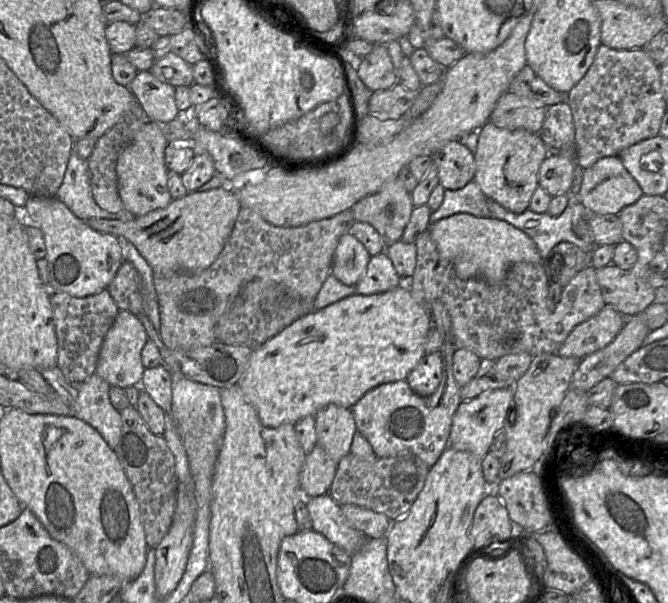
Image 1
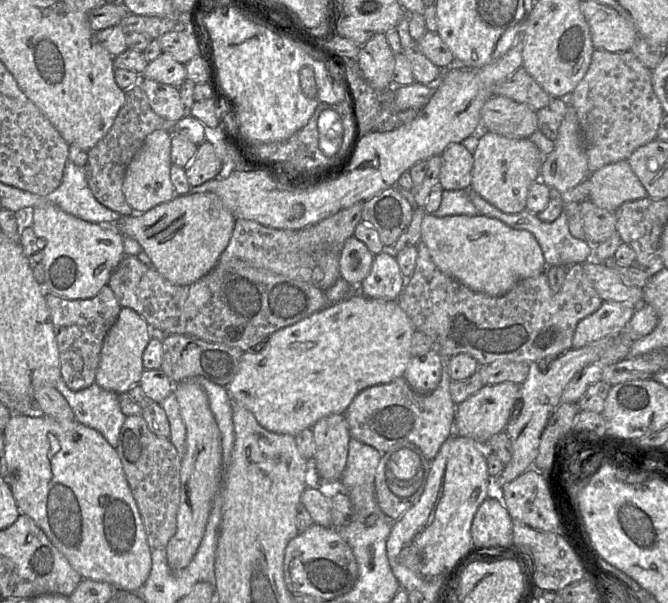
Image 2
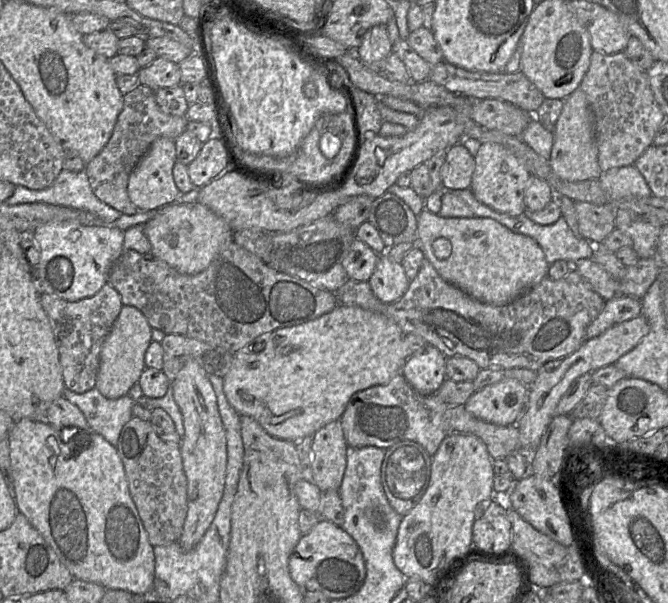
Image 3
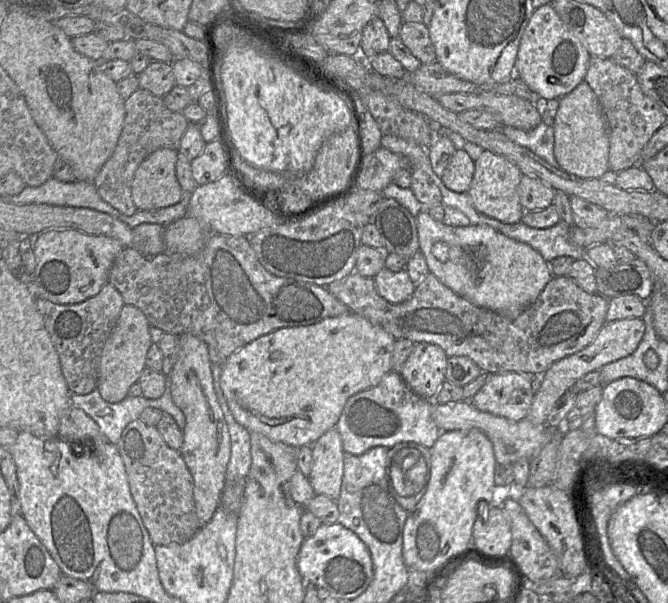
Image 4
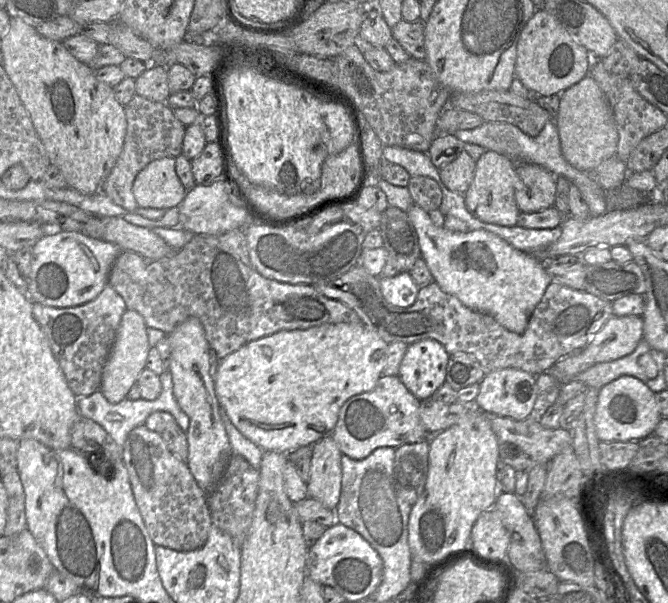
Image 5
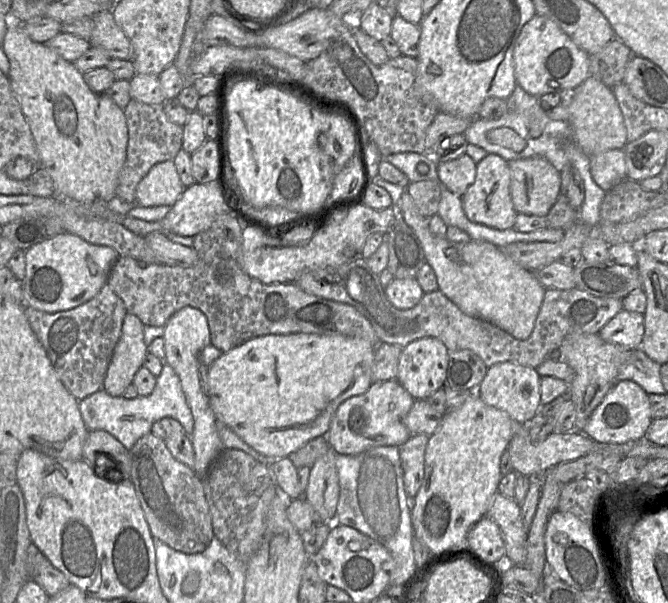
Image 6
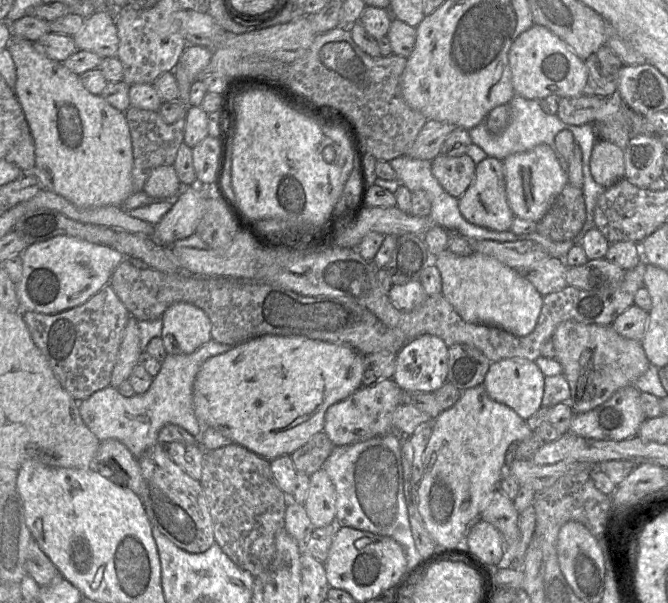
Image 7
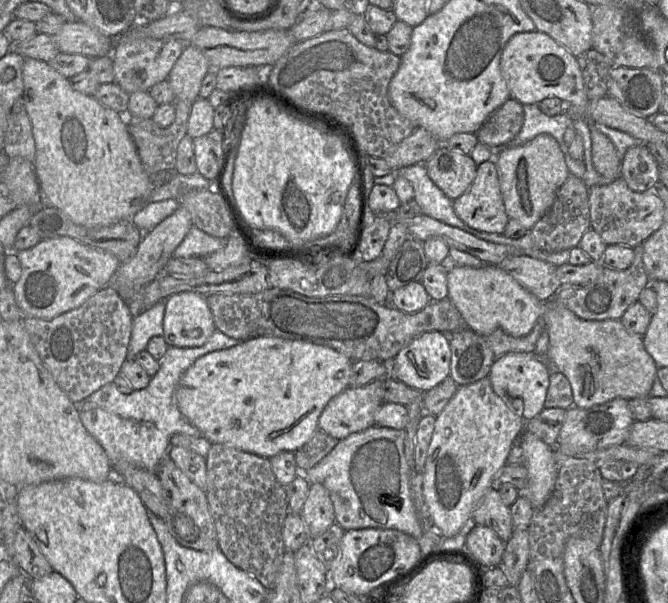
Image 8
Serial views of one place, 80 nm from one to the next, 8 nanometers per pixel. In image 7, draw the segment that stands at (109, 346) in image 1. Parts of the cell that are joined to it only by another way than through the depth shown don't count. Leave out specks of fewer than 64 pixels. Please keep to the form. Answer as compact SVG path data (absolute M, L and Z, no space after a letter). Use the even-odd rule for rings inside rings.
M130 316L126 325L124 337L111 373L110 385L115 388L123 381L128 380L133 368L139 364L139 356L142 350L138 323L138 319Z

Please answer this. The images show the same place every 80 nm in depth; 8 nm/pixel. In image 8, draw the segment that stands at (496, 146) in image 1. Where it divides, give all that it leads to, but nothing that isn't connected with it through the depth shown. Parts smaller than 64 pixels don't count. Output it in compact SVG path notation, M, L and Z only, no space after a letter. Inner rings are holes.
M494 160L477 166L470 188L453 202L457 216L469 227L503 234L509 221Z

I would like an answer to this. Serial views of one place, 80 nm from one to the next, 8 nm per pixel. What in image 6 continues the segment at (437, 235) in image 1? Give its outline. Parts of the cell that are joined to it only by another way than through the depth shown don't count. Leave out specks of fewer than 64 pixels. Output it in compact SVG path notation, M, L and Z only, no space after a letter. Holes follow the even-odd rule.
M407 190L395 207L418 237L426 262L435 272L439 290L449 300L463 313L486 320L516 339L525 340L531 335L546 290L533 271L521 267L490 242L456 243L435 236L430 231L429 218L420 214Z

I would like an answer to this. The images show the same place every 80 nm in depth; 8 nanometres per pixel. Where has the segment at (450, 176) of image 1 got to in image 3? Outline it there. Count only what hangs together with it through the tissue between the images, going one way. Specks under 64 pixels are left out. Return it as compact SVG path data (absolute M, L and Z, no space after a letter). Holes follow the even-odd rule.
M457 143L447 150L440 170L441 184L447 189L470 188L474 169L475 158L462 143Z

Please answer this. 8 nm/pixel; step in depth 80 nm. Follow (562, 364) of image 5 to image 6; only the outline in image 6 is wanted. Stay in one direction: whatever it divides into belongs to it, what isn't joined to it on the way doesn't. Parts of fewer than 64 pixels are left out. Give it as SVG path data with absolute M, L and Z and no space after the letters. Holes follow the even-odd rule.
M622 309L599 331L600 337L624 348L641 347L644 335L644 316L641 313Z

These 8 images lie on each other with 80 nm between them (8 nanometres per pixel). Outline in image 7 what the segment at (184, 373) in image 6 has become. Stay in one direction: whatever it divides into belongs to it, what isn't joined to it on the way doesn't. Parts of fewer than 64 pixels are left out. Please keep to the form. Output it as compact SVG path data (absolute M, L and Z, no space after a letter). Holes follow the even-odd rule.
M191 303L171 305L162 318L161 338L167 354L191 354L212 339L209 316Z

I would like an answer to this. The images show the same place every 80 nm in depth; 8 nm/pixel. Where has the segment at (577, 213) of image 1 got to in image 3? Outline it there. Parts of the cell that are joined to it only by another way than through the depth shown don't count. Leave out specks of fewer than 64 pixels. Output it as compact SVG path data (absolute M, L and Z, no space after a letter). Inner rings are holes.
M442 184L441 187L443 189L443 193L452 193L465 202L475 213L476 217L492 218L515 233L532 237L543 250L545 259L549 264L556 260L566 260L573 264L579 259L590 258L593 254L594 244L590 243L585 238L575 236L563 216L560 216L553 224L541 225L531 220L525 212L518 216L511 216L488 207L475 197L470 188L447 189L444 188Z

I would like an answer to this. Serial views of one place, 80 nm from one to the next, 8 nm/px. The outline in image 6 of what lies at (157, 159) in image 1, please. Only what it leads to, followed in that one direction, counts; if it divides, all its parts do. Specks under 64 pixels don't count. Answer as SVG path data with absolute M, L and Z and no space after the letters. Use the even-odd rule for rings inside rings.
M174 161L160 162L138 184L136 202L142 207L172 207L184 192L184 188Z

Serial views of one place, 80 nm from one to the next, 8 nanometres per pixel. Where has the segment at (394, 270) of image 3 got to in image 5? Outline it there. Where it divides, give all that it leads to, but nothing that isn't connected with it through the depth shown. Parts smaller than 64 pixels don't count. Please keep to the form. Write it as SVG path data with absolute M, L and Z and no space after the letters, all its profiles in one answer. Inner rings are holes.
M400 272L393 277L380 278L379 281L385 300L389 304L401 308L411 306L420 289L409 272Z

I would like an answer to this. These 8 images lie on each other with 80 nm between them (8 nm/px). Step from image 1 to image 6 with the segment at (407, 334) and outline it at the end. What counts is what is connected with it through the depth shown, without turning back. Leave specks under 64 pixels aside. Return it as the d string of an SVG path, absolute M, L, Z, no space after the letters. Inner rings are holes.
M269 334L251 338L223 353L208 368L206 393L210 407L218 423L229 427L257 452L288 457L309 441L327 435L339 405L369 389L375 348L365 339L342 334Z

